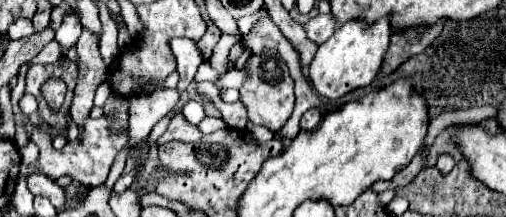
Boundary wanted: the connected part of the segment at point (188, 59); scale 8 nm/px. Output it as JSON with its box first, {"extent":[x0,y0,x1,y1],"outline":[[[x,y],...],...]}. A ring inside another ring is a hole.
{"extent":[170,39,202,91],"outline":[[[172,39],[170,41],[170,49],[176,57],[176,63],[178,63],[178,75],[180,75],[180,81],[176,85],[176,91],[186,91],[186,87],[192,83],[194,75],[196,75],[196,69],[198,65],[202,63],[202,55],[196,47],[194,41],[190,39]]]}

